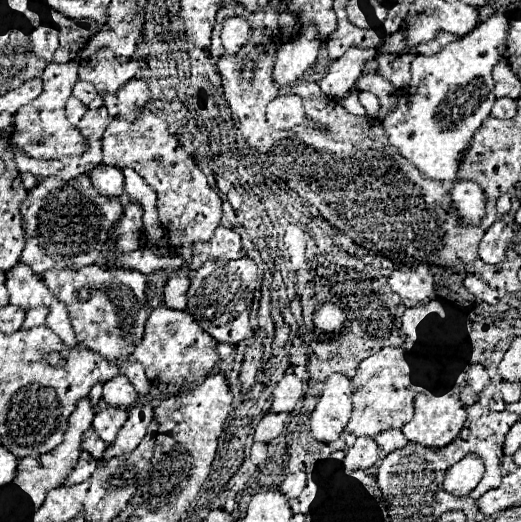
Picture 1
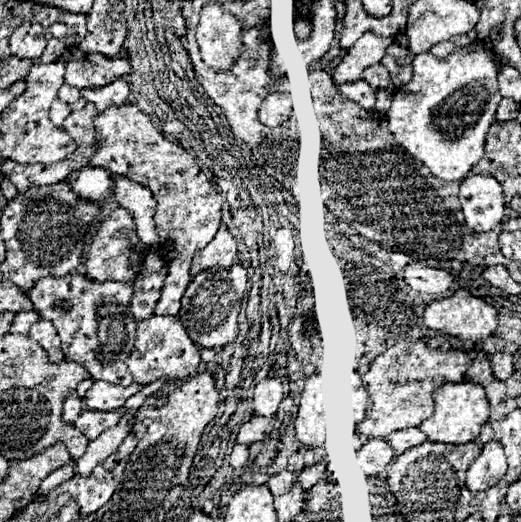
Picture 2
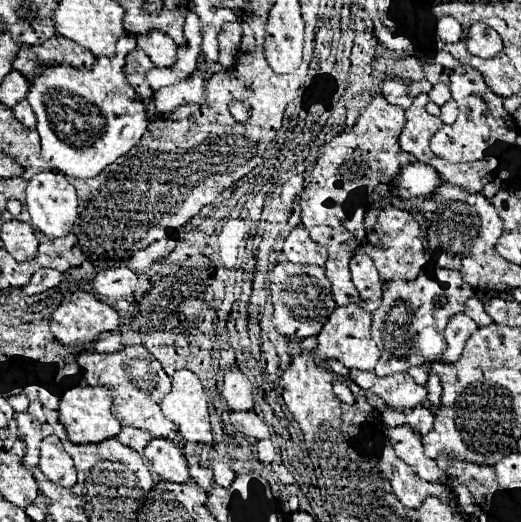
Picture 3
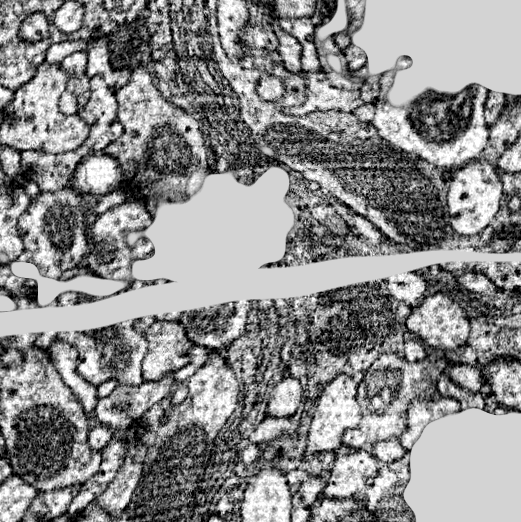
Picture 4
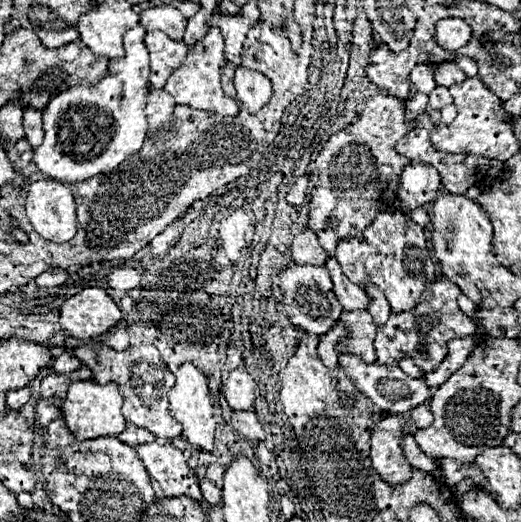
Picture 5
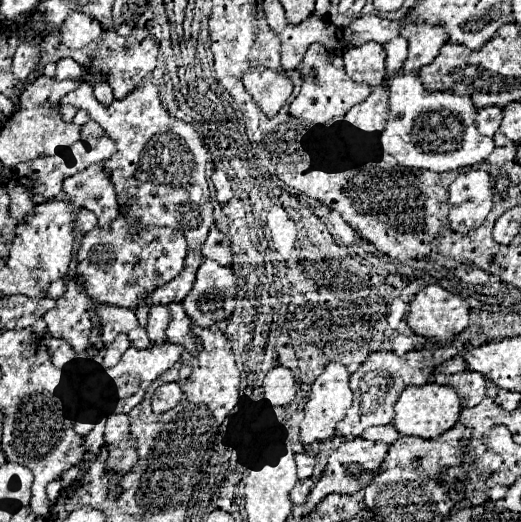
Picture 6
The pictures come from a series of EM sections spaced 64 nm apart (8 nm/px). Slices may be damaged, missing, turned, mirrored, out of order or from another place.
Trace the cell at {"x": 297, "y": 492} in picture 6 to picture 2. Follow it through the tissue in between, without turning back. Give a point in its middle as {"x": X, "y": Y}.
{"x": 314, "y": 474}

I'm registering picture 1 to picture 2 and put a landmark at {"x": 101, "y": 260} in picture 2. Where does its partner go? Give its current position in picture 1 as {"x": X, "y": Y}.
{"x": 114, "y": 253}

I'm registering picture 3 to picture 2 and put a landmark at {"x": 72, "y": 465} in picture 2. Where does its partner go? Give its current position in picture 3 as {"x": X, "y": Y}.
{"x": 434, "y": 466}

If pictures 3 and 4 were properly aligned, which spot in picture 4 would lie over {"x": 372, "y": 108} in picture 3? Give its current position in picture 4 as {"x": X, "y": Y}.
{"x": 148, "y": 89}

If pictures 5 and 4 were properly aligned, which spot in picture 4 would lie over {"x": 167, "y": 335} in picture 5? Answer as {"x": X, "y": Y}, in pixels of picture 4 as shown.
{"x": 364, "y": 346}

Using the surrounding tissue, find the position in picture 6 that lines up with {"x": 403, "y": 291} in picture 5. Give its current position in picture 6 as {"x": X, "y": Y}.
{"x": 118, "y": 284}

